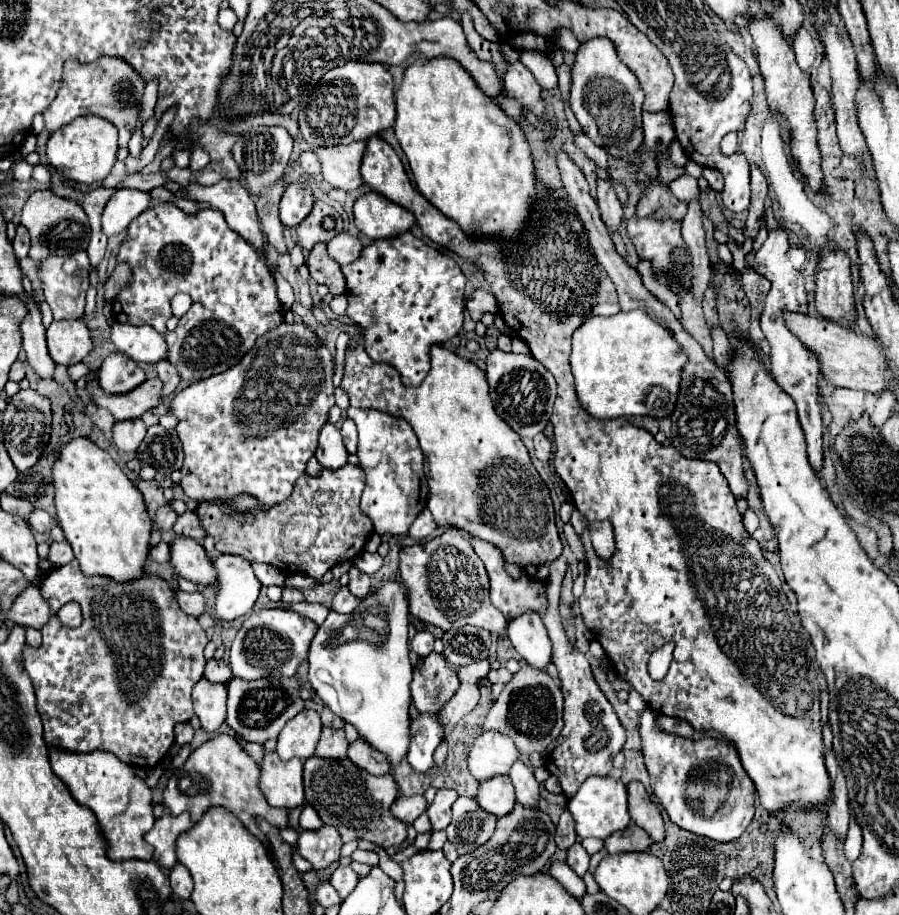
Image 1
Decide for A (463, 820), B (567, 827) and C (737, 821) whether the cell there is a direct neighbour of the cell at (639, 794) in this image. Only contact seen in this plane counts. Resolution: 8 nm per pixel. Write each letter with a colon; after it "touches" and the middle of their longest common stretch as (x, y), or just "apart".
A: apart
B: apart
C: touches (654, 800)

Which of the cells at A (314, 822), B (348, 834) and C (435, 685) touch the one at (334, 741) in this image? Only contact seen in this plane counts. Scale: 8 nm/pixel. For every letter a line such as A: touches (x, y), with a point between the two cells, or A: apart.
A: apart
B: touches (329, 758)
C: apart

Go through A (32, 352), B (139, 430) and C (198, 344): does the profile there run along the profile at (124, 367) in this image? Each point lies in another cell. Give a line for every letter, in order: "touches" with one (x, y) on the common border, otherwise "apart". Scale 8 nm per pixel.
A: apart
B: apart
C: apart

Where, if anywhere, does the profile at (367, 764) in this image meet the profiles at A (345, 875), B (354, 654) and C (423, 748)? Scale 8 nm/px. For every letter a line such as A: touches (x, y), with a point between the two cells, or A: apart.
A: apart
B: touches (377, 751)
C: apart

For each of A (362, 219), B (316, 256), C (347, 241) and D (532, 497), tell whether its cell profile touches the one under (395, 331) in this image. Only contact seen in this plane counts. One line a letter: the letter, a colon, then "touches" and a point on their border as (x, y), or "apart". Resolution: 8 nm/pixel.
A: touches (393, 237)
B: touches (344, 279)
C: touches (354, 260)
D: touches (396, 369)

